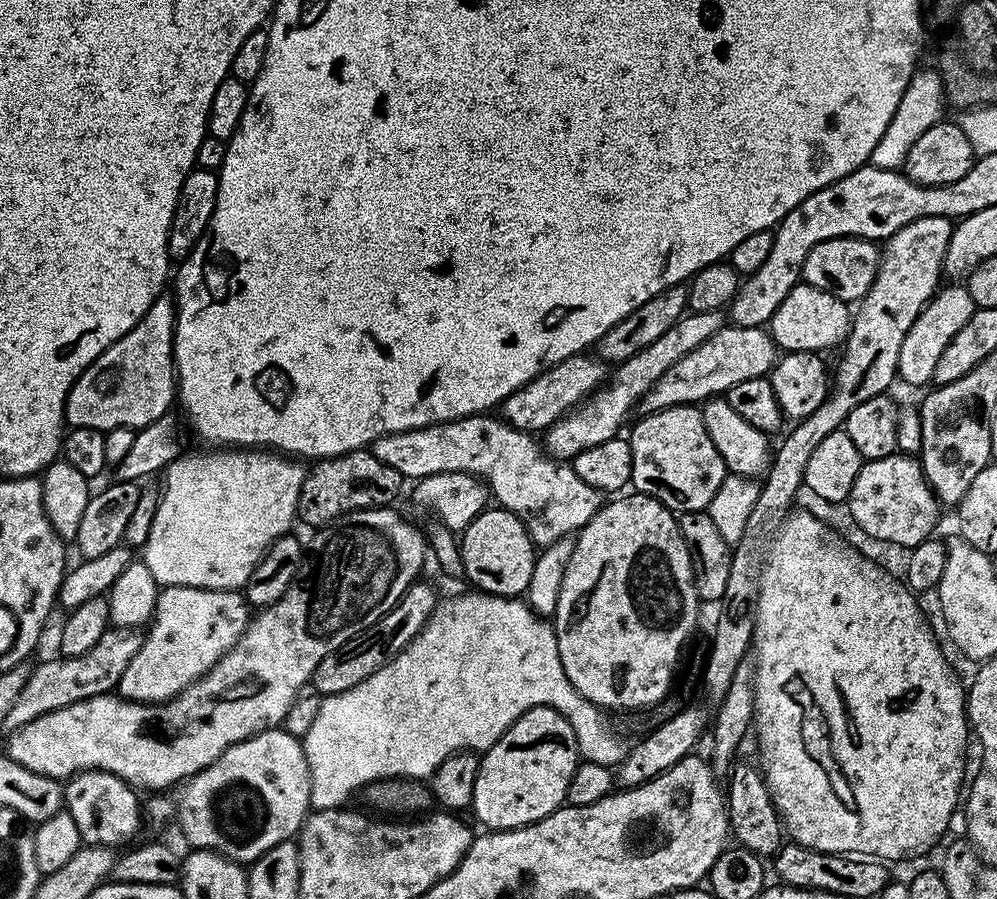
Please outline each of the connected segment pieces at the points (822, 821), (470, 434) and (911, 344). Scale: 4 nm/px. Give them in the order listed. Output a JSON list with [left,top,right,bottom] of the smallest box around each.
[[751,512,970,862],[374,414,602,545],[898,282,976,388]]

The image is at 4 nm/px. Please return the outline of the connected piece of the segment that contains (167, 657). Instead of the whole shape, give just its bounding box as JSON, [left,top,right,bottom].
[128,587,250,694]

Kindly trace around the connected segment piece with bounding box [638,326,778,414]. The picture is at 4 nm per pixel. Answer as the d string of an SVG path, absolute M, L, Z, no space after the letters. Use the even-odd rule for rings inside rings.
M725 326L715 332L706 342L676 362L650 386L650 390L639 402L641 413L647 414L673 408L679 404L699 405L713 398L726 394L738 382L746 382L746 378L767 377L778 359L775 340L763 327L738 328Z

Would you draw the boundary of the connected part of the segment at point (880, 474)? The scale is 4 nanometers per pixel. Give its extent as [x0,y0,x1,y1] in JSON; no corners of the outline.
[846,455,942,550]

